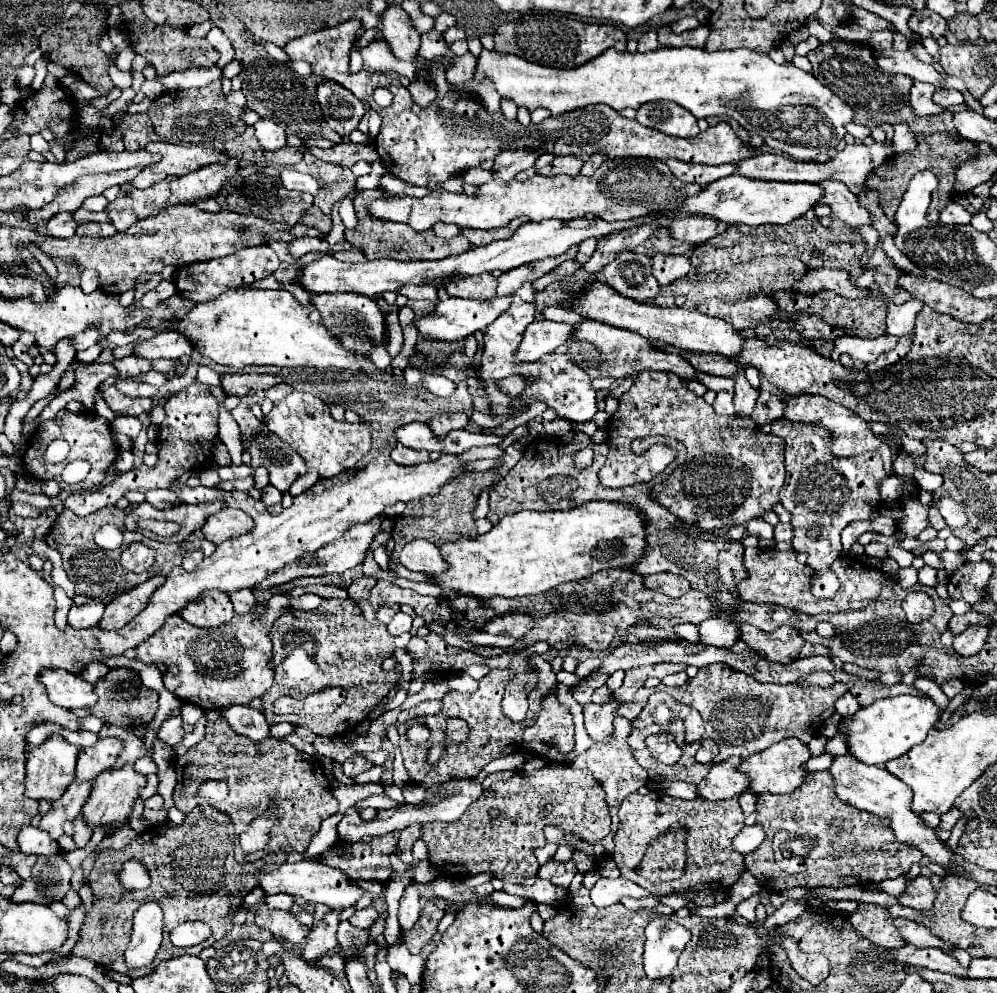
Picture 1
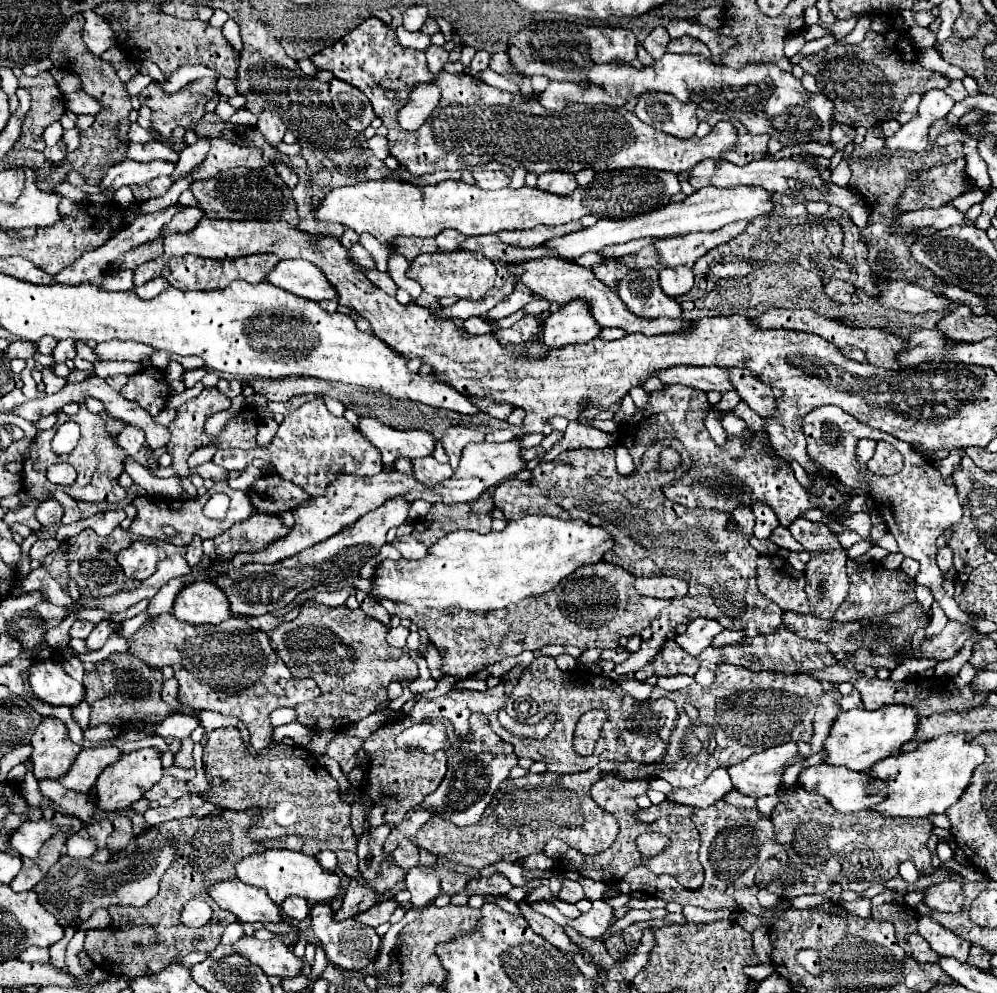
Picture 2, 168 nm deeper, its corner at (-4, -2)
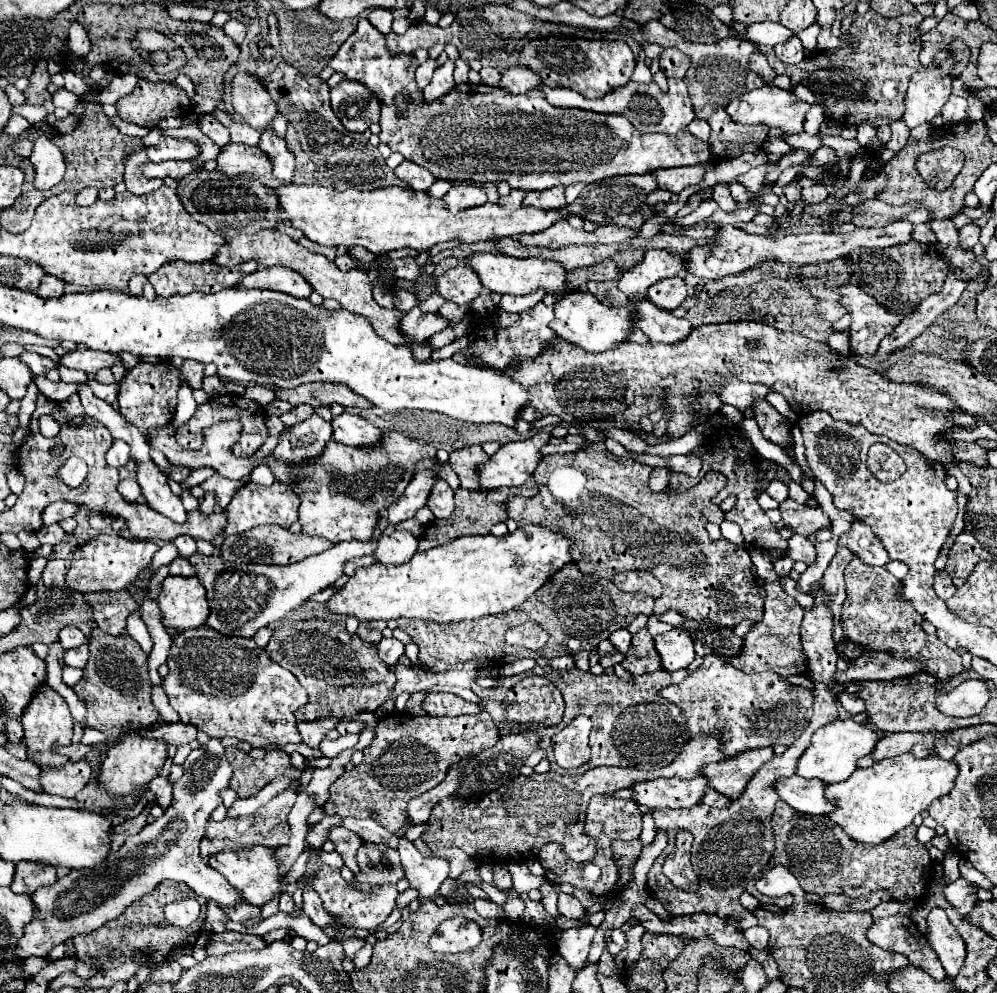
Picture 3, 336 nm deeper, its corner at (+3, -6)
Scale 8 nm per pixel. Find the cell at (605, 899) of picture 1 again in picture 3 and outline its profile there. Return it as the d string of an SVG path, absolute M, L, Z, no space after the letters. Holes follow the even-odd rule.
M591 924L581 926L581 928L569 928L557 940L559 954L565 958L565 962L569 964L571 970L579 972L579 970L585 968L587 954L589 954L589 948L591 948L591 940L593 940L595 930L597 928L591 926Z

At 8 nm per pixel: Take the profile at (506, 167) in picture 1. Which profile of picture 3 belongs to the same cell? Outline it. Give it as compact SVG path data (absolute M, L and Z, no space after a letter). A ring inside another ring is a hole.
M457 186L457 188L451 188L443 196L443 200L445 200L445 208L455 214L455 212L461 212L463 208L473 208L473 206L485 204L487 196L477 186Z

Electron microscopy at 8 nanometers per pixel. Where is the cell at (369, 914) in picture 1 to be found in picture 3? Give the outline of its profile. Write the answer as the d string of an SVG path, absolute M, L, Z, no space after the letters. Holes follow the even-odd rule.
M321 866L315 872L315 876L311 878L311 886L319 894L325 910L331 916L335 916L335 920L339 920L339 924L343 924L347 928L365 928L365 930L377 928L379 924L383 924L389 918L389 914L395 908L395 900L399 896L399 892L393 884L383 886L383 888L373 888L371 892L361 892L359 888L353 886L353 882L345 882L341 878L341 870L335 870L331 866Z

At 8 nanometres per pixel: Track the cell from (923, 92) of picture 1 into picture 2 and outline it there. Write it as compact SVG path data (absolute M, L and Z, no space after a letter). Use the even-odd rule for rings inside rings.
M912 94L912 96L902 104L902 110L900 110L900 114L896 116L896 120L898 120L900 124L906 124L906 122L910 122L912 118L916 118L916 116L918 116L918 104L920 104L920 100L922 100L922 94Z

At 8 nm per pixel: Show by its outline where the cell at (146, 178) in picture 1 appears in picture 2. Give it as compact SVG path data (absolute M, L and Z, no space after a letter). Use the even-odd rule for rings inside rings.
M224 138L210 140L210 152L206 158L192 168L192 172L186 172L182 176L192 176L194 180L208 180L216 176L218 172L244 166L244 168L262 168L262 150L260 148L244 148L238 144L232 144Z

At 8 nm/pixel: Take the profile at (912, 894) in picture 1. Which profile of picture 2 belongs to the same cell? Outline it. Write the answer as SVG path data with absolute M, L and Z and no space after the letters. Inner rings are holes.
M946 880L942 884L936 884L936 886L930 886L926 892L924 892L924 900L922 904L930 906L932 910L938 910L938 912L950 912L950 914L958 914L960 908L962 908L962 888L958 882L954 880Z

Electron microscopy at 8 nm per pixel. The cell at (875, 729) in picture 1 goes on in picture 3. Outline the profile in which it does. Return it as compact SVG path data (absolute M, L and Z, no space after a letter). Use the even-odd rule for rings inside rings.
M835 720L823 728L819 728L809 742L809 748L799 756L799 764L795 774L801 778L819 778L825 784L835 784L841 780L847 780L847 776L851 776L851 772L857 768L857 760L867 756L875 744L877 744L879 736L877 732L873 732L871 728L867 728L865 724L857 724L853 720Z

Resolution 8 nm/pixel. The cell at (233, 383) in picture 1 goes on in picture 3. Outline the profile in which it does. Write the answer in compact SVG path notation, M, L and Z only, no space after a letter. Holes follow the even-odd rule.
M314 382L301 384L295 390L279 390L277 392L279 400L287 400L293 406L299 404L309 404L313 408L317 406L329 406L329 404L343 404L343 406L353 406L353 408L371 408L371 402L355 394L351 388L345 384L333 384Z

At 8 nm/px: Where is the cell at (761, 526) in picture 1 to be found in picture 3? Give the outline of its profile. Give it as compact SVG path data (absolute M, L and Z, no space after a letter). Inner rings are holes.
M795 534L787 542L789 542L789 558L801 560L807 566L811 566L815 562L815 546L807 538Z

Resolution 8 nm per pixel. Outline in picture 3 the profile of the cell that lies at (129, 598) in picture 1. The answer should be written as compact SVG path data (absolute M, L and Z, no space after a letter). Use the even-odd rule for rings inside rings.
M81 644L77 648L71 648L65 652L65 666L73 666L73 668L83 668L87 664L89 658L89 648L87 644Z

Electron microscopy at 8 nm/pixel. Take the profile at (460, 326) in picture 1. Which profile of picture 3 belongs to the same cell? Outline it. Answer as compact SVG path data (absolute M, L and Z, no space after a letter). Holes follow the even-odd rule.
M539 288L527 296L503 296L501 298L501 304L499 304L499 310L505 310L505 312L523 312L531 306L535 306L537 302L541 302L545 296L545 290Z

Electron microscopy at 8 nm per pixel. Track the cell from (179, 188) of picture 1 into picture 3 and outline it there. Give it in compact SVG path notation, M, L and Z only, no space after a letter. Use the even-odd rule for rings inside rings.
M47 274L41 280L41 284L39 284L39 288L37 288L35 294L41 296L41 298L55 298L55 296L61 296L63 294L63 288L65 288L65 282L63 280Z

